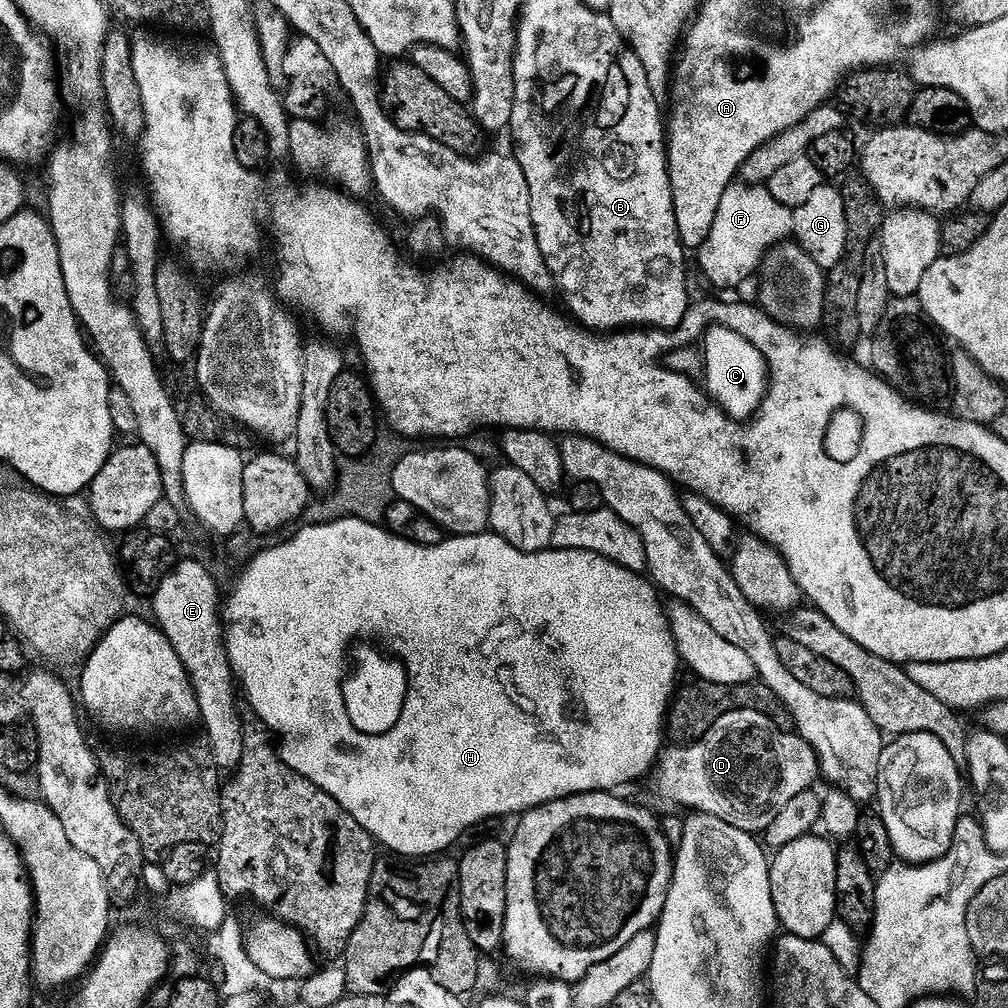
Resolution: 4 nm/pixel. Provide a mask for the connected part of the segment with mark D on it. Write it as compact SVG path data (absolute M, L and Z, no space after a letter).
M734 708L722 714L702 738L661 749L652 779L666 800L760 834L796 794L809 789L819 775L815 750L799 733L775 725L767 713Z

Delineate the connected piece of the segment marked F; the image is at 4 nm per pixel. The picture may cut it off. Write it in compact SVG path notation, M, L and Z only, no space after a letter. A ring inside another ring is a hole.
M734 180L728 184L722 198L719 199L717 213L714 214L714 221L711 222L710 232L697 249L698 262L710 281L734 288L740 280L753 275L759 269L765 252L776 243L789 237L792 234L792 228L792 208L782 205L774 199L765 185Z

